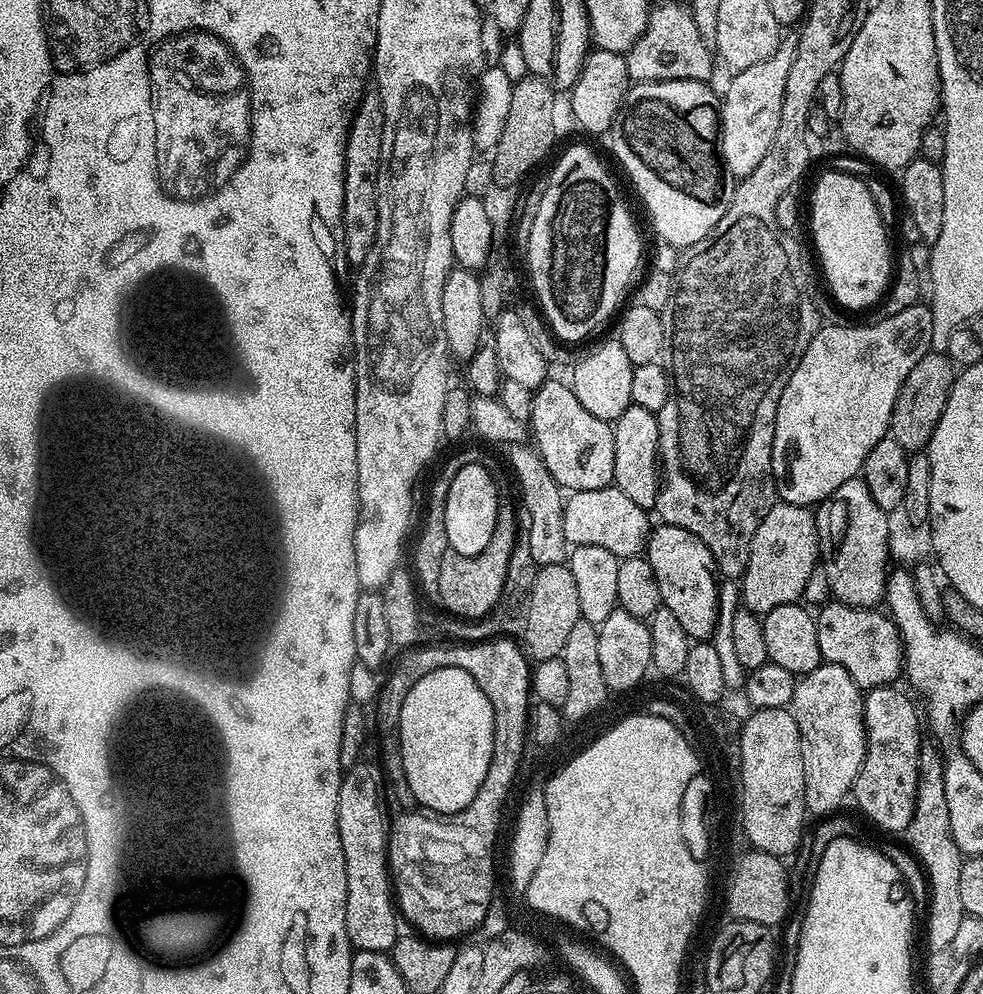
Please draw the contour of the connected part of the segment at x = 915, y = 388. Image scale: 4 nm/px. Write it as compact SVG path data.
M930 350L906 374L906 382L902 382L902 390L894 402L890 439L898 442L910 454L927 449L930 438L938 426L938 418L942 418L942 410L946 410L946 398L950 398L952 383L958 375L947 355L940 350Z

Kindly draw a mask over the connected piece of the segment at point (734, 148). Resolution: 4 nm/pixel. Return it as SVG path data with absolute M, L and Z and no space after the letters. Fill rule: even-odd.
M781 42L766 62L746 66L746 70L736 72L724 96L722 92L720 156L733 177L743 178L750 174L750 170L766 158L766 150L770 150L770 142L774 142L774 134L778 130L778 118L782 118L782 94L786 94L786 74L790 74L795 53L795 43Z

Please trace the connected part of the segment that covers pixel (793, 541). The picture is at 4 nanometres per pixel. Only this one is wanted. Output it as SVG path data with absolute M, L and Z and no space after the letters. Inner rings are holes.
M777 502L766 518L762 518L750 542L750 558L744 575L738 581L743 607L762 618L774 610L774 606L797 603L820 559L820 531L816 528L815 511L811 507Z

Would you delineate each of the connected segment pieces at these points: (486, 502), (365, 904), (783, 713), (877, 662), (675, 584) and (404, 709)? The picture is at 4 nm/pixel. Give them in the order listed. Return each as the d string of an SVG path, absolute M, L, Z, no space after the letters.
M479 462L460 464L458 474L450 482L450 490L444 503L444 521L446 522L446 538L451 551L473 556L486 550L486 542L496 529L496 515L500 497L496 490L496 482L488 470Z
M357 762L340 777L338 790L338 834L342 842L342 854L346 862L346 934L353 949L362 952L391 953L398 935L396 916L398 908L394 903L393 882L388 865L388 836L390 812L385 805L384 778L381 765Z
M757 708L751 713L753 716L745 719L743 724L747 731L744 735L744 778L745 778L745 804L744 813L738 818L740 824L744 824L744 832L748 835L748 840L753 849L757 852L769 852L772 856L788 858L788 855L800 844L800 835L804 832L804 767L802 766L802 746L800 745L800 735L798 734L798 722L794 722L791 711L788 708Z
M829 602L819 609L815 613L816 617L816 629L818 630L818 650L820 651L821 657L827 663L830 664L841 664L846 670L846 674L850 674L850 678L854 678L854 682L862 690L870 688L887 688L897 683L896 679L901 679L904 671L904 643L900 641L900 632L896 628L895 622L892 617L885 614L883 611L877 610L876 608L849 608L847 604L841 604L839 602Z
M660 522L648 534L646 558L654 569L654 578L658 578L661 605L678 618L689 641L707 641L718 622L720 590L716 563L708 547L690 530Z
M433 670L414 683L400 708L398 731L402 766L405 767L409 789L413 792L413 801L432 814L456 813L469 806L486 777L494 747L494 711L482 687L465 670Z

